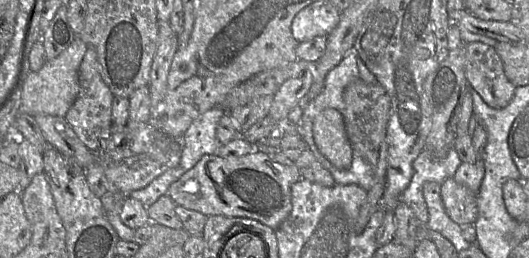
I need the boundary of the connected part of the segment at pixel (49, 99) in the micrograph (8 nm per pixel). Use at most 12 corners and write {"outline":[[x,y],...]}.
{"outline":[[76,37],[21,84],[19,113],[65,117],[87,48]]}

